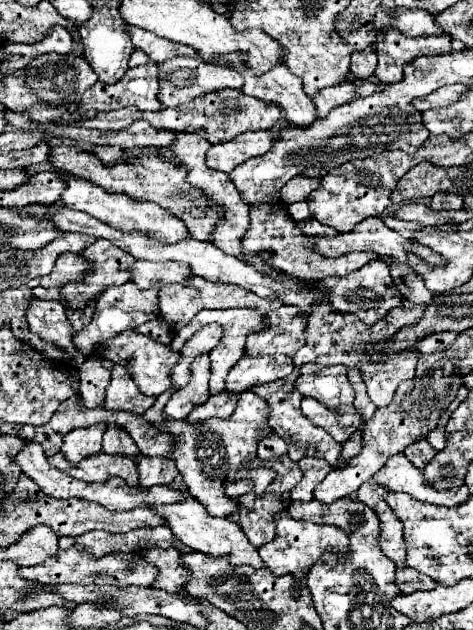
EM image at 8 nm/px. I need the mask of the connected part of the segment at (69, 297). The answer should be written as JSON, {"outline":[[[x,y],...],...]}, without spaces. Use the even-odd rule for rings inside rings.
{"outline":[[[97,239],[91,247],[81,251],[87,261],[87,275],[81,283],[65,283],[61,297],[69,309],[85,309],[105,287],[129,281],[129,263],[133,257],[105,239]]]}

